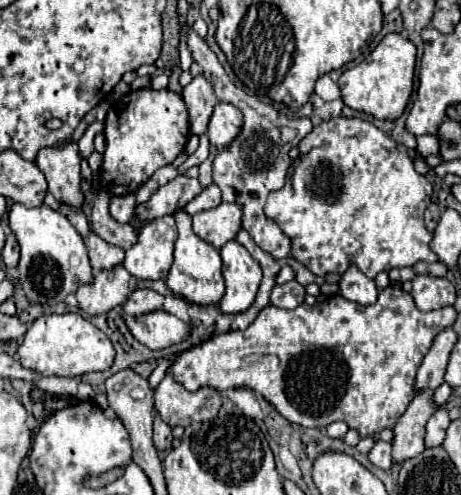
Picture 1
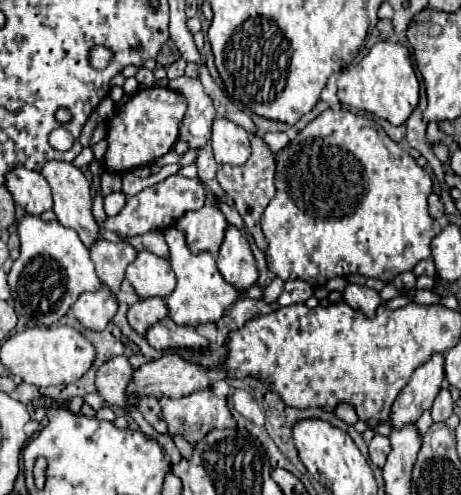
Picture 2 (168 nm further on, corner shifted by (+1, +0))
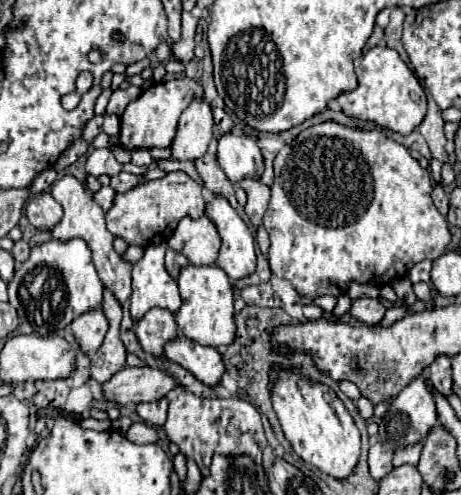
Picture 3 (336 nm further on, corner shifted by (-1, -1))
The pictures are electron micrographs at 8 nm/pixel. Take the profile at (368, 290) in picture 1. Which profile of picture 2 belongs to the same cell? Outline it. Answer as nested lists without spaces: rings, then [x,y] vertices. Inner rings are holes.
[[[347,285],[347,289],[343,291],[343,299],[349,307],[361,311],[367,317],[373,317],[377,307],[383,303],[375,289],[367,289],[359,285]]]

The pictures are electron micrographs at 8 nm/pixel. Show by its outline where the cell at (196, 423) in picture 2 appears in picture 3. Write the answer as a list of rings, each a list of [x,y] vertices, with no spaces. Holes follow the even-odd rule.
[[[183,390],[173,402],[169,402],[169,414],[163,428],[167,438],[177,444],[187,458],[197,462],[201,474],[209,474],[213,452],[223,456],[249,454],[257,464],[261,464],[261,452],[267,446],[259,412],[243,398],[203,398]]]

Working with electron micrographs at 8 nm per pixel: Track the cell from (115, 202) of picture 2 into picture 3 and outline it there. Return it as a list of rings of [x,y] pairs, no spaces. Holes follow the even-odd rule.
[[[103,186],[99,192],[93,194],[93,198],[95,198],[95,202],[97,202],[105,212],[109,212],[109,210],[111,210],[111,204],[113,204],[113,200],[115,200],[115,190],[113,190],[111,186]]]

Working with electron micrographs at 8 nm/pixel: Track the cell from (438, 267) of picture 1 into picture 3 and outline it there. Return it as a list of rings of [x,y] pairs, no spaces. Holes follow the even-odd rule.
[[[421,260],[417,262],[411,272],[409,272],[409,280],[415,284],[415,282],[429,282],[431,278],[431,260]]]

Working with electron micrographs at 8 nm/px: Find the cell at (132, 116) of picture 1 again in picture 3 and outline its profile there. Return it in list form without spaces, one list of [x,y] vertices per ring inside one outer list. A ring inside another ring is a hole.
[[[179,78],[171,82],[159,82],[141,92],[137,100],[133,100],[123,116],[121,116],[121,132],[119,132],[119,144],[125,150],[139,150],[139,148],[169,148],[175,132],[181,112],[191,104],[191,100],[201,98],[203,90],[201,84],[191,78]]]

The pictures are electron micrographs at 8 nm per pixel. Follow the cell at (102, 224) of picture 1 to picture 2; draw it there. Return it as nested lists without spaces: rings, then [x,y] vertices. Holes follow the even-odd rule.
[[[151,231],[149,235],[137,235],[127,241],[133,243],[133,247],[137,247],[139,251],[151,251],[163,259],[169,259],[169,247],[163,239],[163,233],[159,233],[159,231]]]

